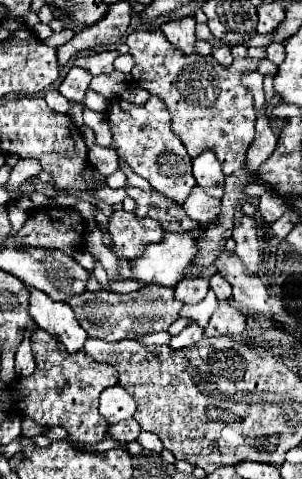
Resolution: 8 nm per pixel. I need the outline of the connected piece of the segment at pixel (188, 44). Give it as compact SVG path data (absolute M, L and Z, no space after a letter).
M183 17L161 25L169 43L177 45L185 55L193 53L195 47L195 17Z

